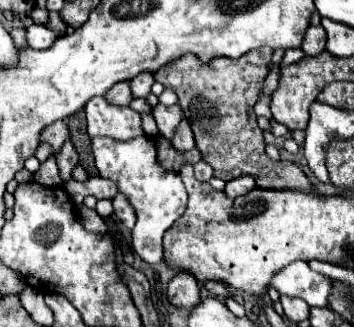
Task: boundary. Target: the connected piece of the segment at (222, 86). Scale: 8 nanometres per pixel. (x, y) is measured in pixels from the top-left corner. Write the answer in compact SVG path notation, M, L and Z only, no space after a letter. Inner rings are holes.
M261 47L245 53L239 59L219 57L215 61L209 61L207 65L201 63L195 55L183 55L177 61L161 67L153 77L165 87L175 89L175 93L179 95L179 105L187 121L191 123L197 149L203 153L203 161L207 161L215 169L215 177L231 181L239 175L251 175L261 189L291 189L315 193L311 181L297 163L273 161L265 153L263 131L257 125L253 105L257 103L263 81L269 73L271 55L271 47Z

